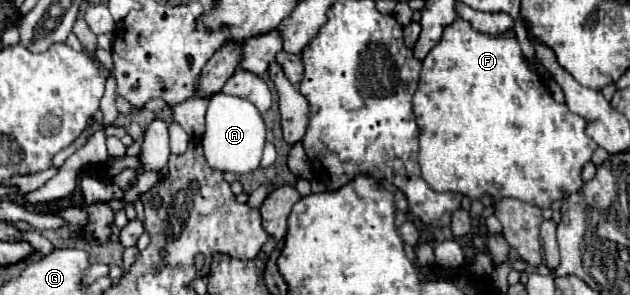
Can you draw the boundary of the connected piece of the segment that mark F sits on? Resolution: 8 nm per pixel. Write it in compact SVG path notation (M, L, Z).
M457 17L441 35L441 41L427 53L427 57L423 59L423 67L421 67L421 77L419 77L419 87L413 95L413 113L417 117L417 125L419 125L419 165L421 165L421 175L425 179L425 183L439 193L461 193L467 195L471 201L481 199L483 195L491 195L493 199L503 199L503 197L515 197L519 201L531 203L539 209L547 209L551 207L553 201L559 199L567 199L573 193L581 193L583 189L583 179L581 179L581 171L583 167L591 161L593 151L597 149L597 143L587 137L585 127L587 121L575 113L571 113L567 109L567 105L559 105L551 93L545 89L545 85L541 83L539 75L531 69L531 65L527 63L527 59L521 53L521 47L517 43L515 31L507 29L501 35L489 35L489 33L481 33L477 29L473 29L473 25L461 17Z

